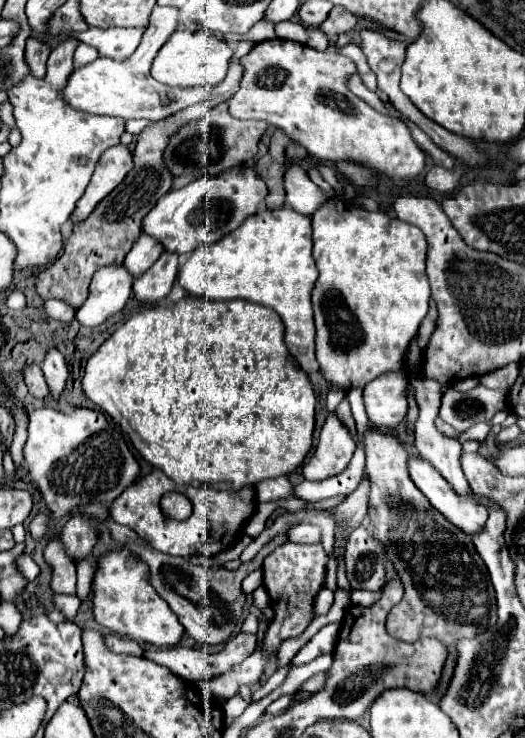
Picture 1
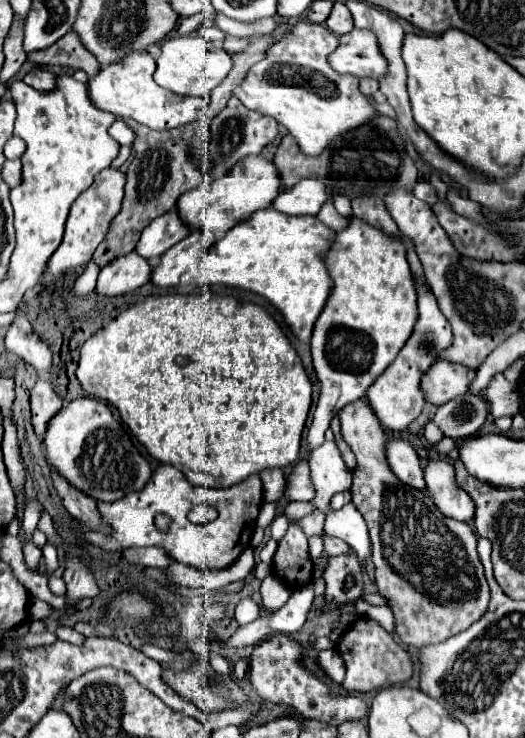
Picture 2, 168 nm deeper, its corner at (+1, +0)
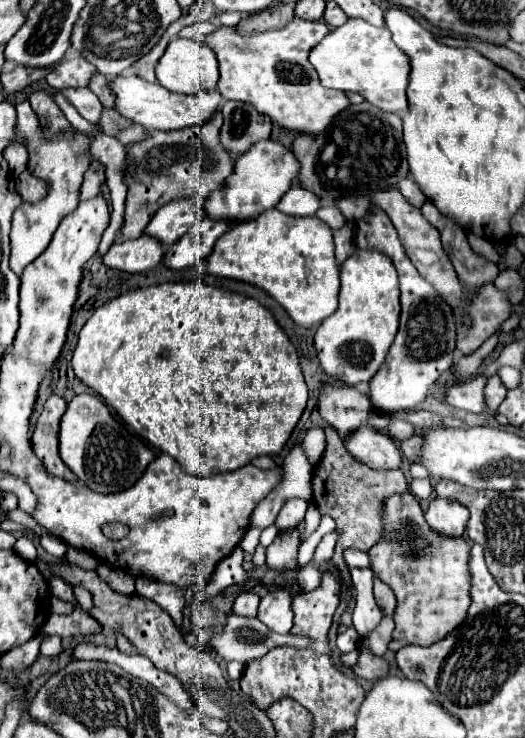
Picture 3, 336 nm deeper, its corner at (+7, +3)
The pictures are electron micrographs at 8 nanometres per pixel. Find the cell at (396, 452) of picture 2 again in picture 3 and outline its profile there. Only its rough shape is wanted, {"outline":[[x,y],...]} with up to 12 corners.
{"outline":[[366,424],[346,440],[354,460],[400,468],[398,444]]}

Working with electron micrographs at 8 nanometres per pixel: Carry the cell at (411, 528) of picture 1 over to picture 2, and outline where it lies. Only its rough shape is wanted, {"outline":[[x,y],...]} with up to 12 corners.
{"outline":[[364,397],[340,409],[376,585],[404,645],[484,617],[468,523],[400,483]]}

